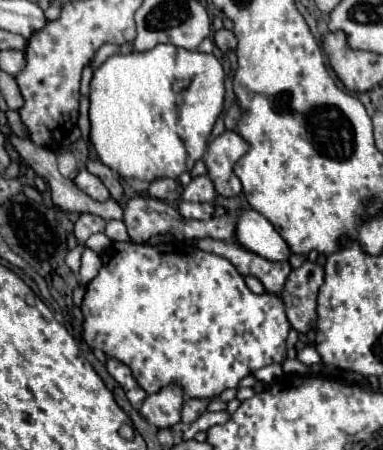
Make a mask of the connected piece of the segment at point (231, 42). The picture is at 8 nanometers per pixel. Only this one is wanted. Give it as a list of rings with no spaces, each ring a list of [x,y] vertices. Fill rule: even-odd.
[[[219,29],[219,31],[215,31],[215,37],[213,37],[213,41],[215,41],[215,45],[217,45],[221,51],[235,49],[235,45],[237,45],[237,39],[235,39],[235,35],[233,35],[231,31],[227,31],[227,29]]]

